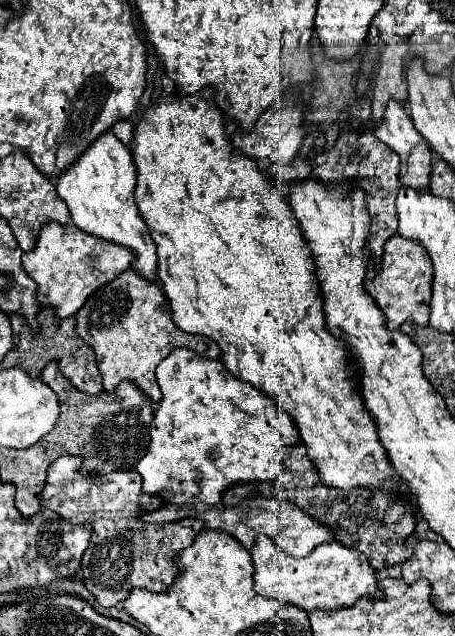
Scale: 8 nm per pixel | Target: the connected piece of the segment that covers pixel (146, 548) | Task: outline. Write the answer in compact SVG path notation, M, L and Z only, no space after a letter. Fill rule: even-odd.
M61 456L49 466L47 484L41 492L41 508L59 514L69 524L93 526L93 538L81 562L81 580L85 588L95 596L95 600L103 608L113 608L121 604L133 588L143 588L149 592L167 592L167 588L173 584L177 576L177 566L173 560L175 554L193 544L195 536L203 530L203 522L195 518L185 518L173 524L149 526L141 520L141 516L145 512L157 510L157 506L161 506L163 500L159 496L143 494L141 476L137 472L111 472L103 478L85 478L79 474L79 466L81 466L81 458L77 456Z

